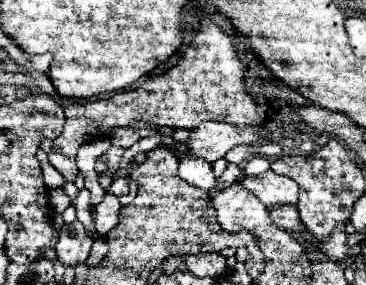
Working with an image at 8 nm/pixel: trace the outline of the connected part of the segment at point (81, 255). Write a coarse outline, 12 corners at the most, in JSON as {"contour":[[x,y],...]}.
{"contour":[[76,220],[62,228],[56,258],[76,268],[86,262],[92,238]]}

